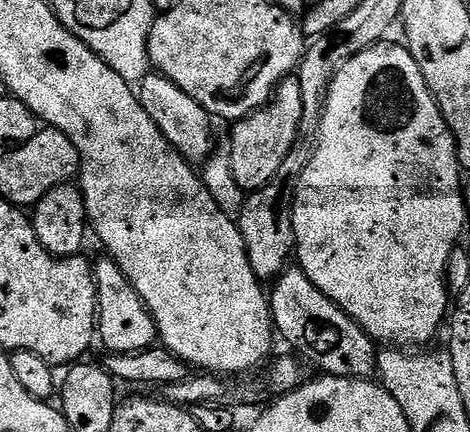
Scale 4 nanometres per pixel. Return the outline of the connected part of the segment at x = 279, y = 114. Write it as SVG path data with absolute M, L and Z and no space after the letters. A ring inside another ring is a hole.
M288 78L279 83L273 99L266 106L243 117L234 125L231 132L229 155L233 178L244 190L254 190L265 186L277 174L285 154L297 138L301 126L301 86L298 79Z

